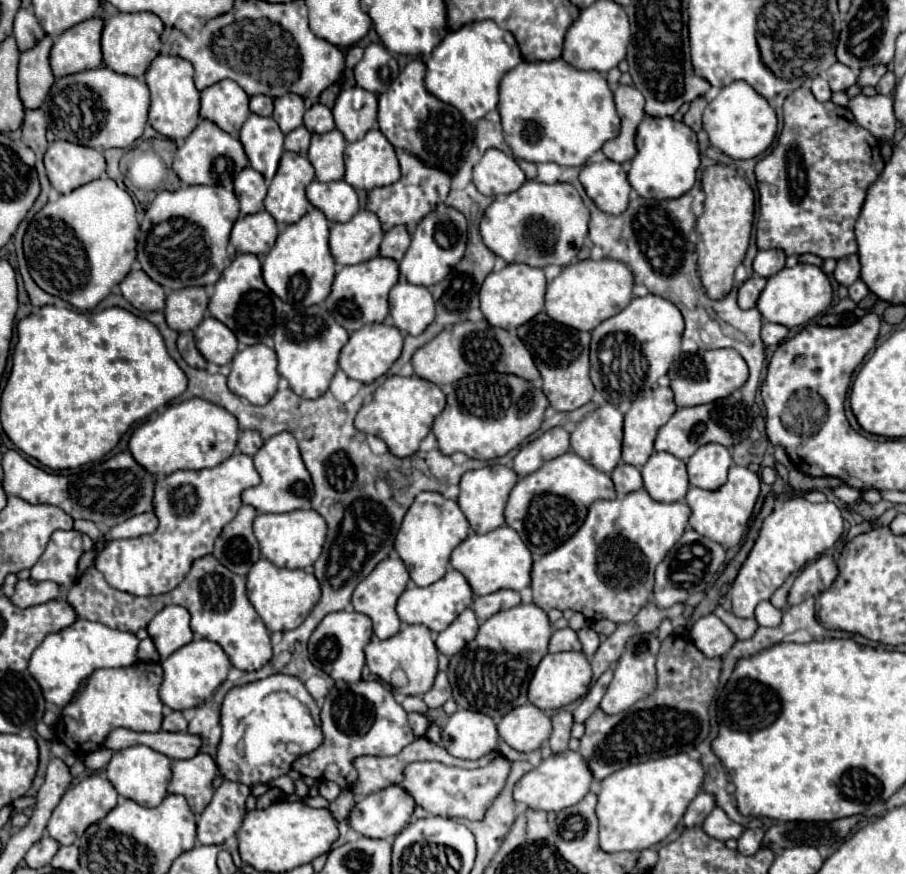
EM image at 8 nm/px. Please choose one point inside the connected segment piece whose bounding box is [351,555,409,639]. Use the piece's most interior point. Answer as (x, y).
(376, 596)

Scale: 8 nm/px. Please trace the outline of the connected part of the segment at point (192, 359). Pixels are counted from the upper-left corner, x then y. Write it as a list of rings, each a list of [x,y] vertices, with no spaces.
[[[183,333],[179,335],[179,341],[177,341],[177,349],[181,353],[181,357],[191,365],[191,367],[197,367],[197,369],[205,369],[207,367],[207,361],[205,357],[199,353],[199,349],[195,347],[195,341],[193,341],[193,335],[189,333]]]

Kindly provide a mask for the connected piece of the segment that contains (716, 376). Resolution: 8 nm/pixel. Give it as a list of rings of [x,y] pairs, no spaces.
[[[715,349],[679,355],[669,367],[671,389],[675,393],[677,407],[693,407],[729,397],[735,389],[741,389],[749,377],[749,367],[735,349]]]

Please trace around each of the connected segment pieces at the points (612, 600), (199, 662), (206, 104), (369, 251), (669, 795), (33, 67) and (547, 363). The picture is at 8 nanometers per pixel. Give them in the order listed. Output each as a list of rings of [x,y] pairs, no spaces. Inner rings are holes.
[[[645,489],[627,493],[611,501],[595,501],[589,507],[587,519],[581,525],[581,529],[559,549],[545,553],[539,561],[533,563],[533,603],[543,611],[549,611],[553,607],[561,611],[573,609],[583,613],[589,621],[631,621],[637,615],[637,611],[649,601],[653,591],[653,571],[683,535],[689,515],[691,509],[687,503],[659,503],[653,501]]]
[[[195,639],[175,653],[171,653],[167,659],[161,661],[163,667],[163,683],[159,687],[161,701],[177,711],[197,707],[201,701],[209,699],[213,691],[227,679],[227,673],[231,669],[231,661],[227,653],[223,653],[221,645],[215,645],[207,639]]]
[[[231,79],[219,81],[201,91],[201,117],[213,121],[233,137],[239,137],[249,115],[249,95]]]
[[[361,209],[347,223],[331,225],[331,253],[339,265],[357,265],[379,255],[383,229],[375,213]]]
[[[677,753],[671,757],[661,757],[657,761],[645,761],[637,765],[627,765],[601,781],[597,817],[599,817],[599,841],[603,851],[643,851],[661,843],[683,819],[687,805],[695,799],[703,783],[703,767],[699,761],[689,759],[687,753]]]
[[[41,39],[33,49],[21,53],[19,61],[19,97],[25,109],[39,109],[53,85],[53,73],[49,67],[49,51],[53,41]]]
[[[539,313],[529,323],[517,329],[517,335],[523,339],[531,351],[535,365],[543,377],[543,393],[557,411],[573,411],[583,407],[593,397],[593,383],[589,379],[589,341],[591,333],[575,331],[567,325],[553,321],[547,313]]]

